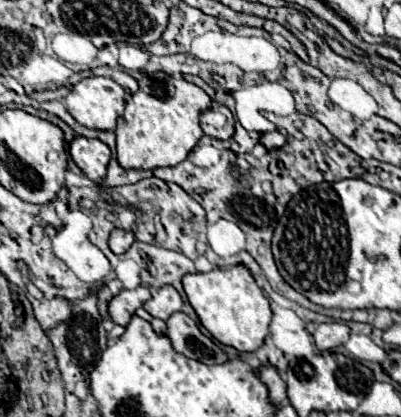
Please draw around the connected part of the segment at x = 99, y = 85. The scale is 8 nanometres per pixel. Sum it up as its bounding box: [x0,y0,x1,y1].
[64,76,124,130]

